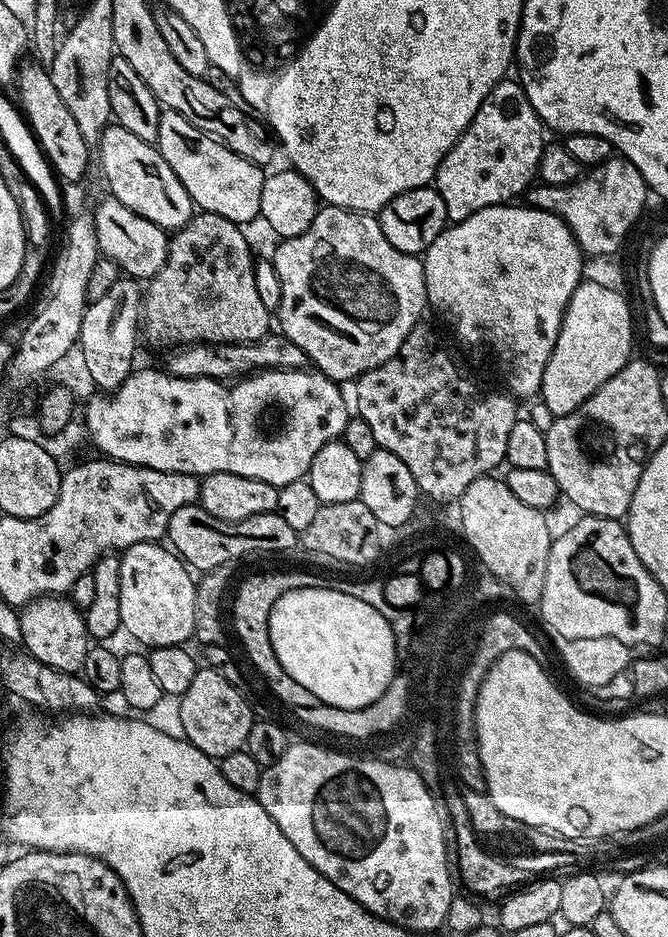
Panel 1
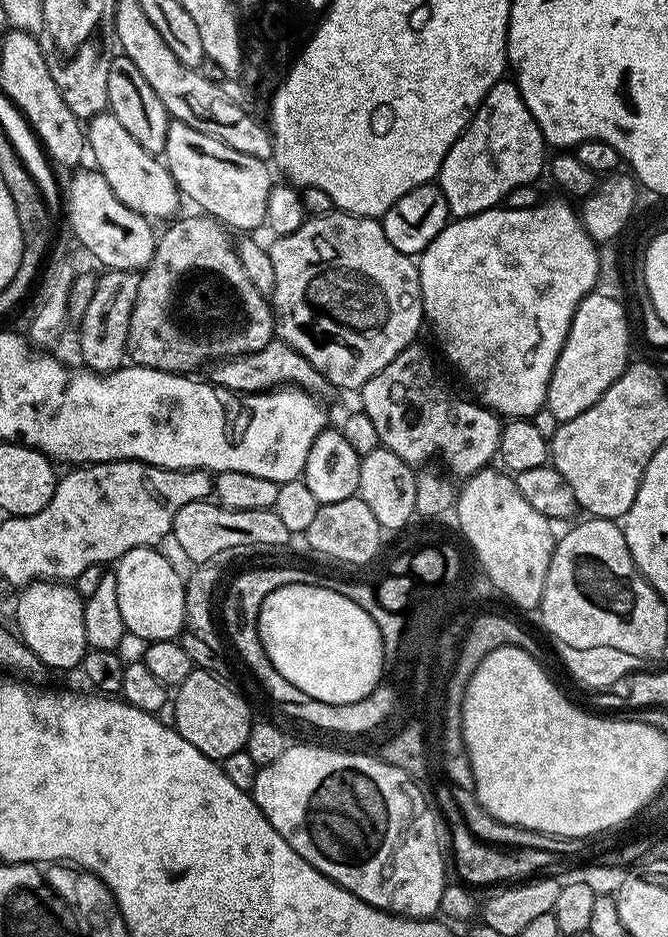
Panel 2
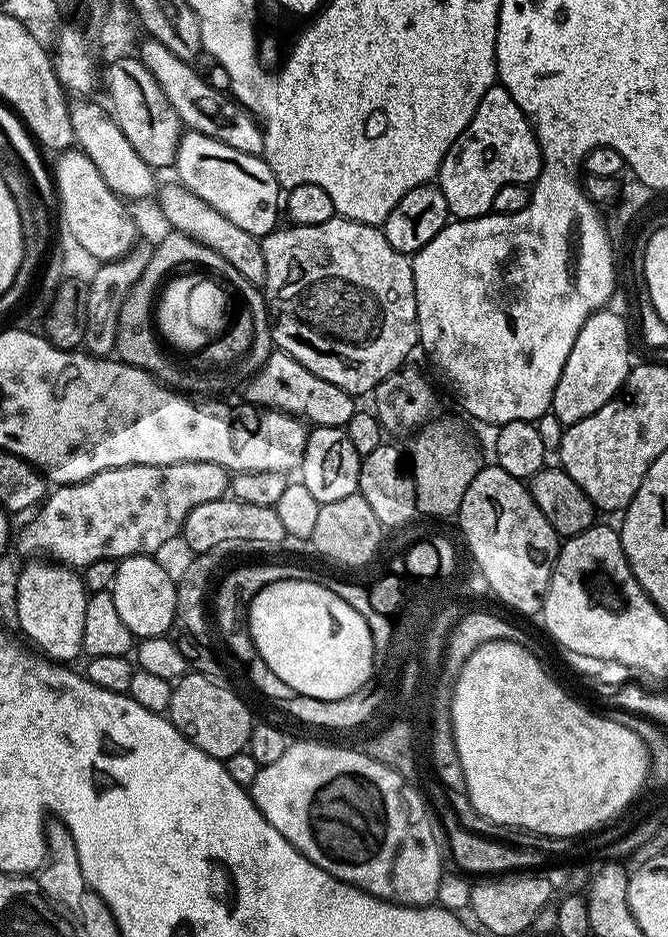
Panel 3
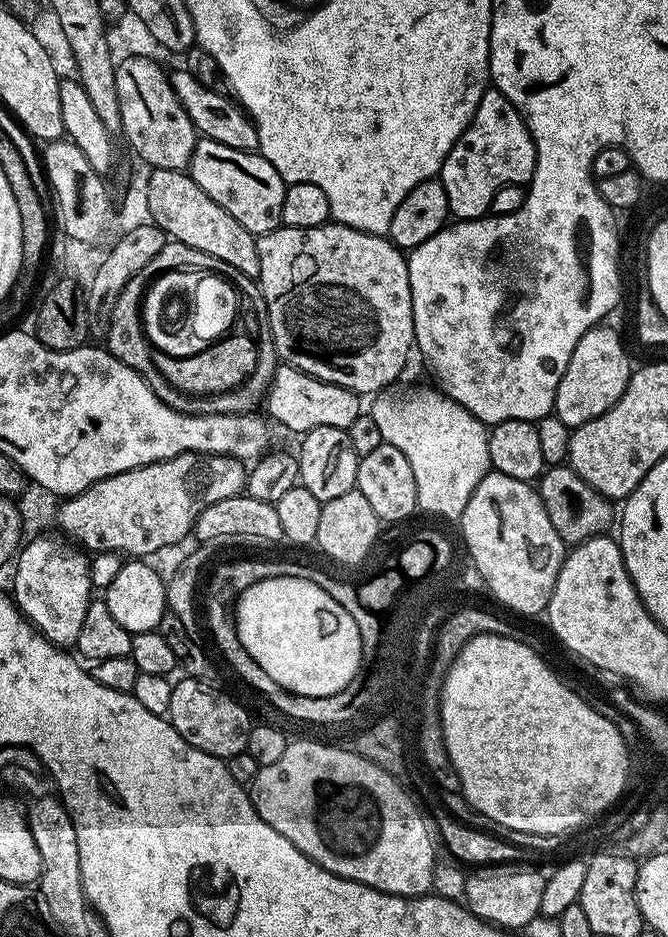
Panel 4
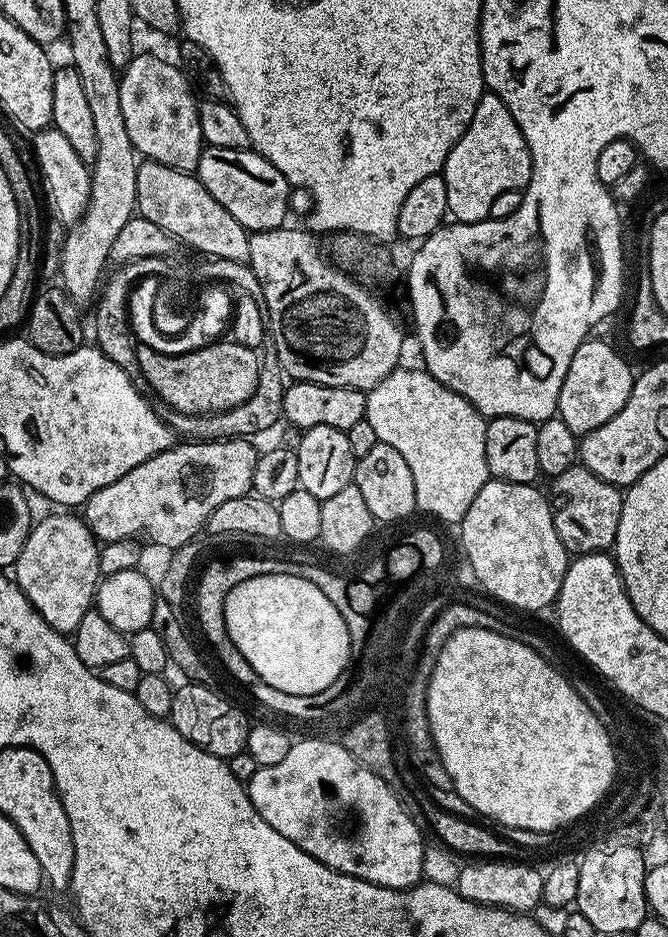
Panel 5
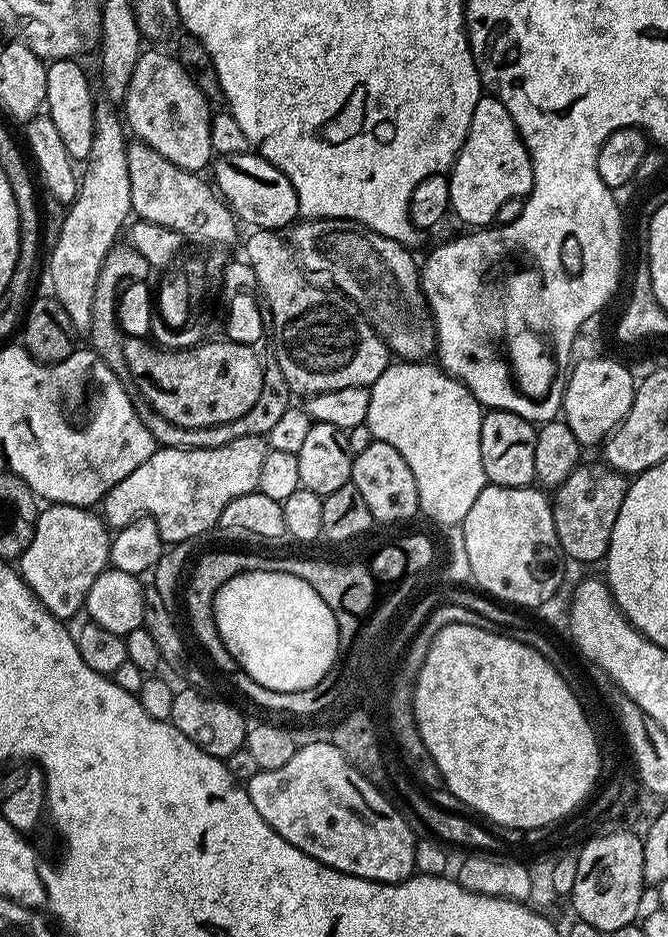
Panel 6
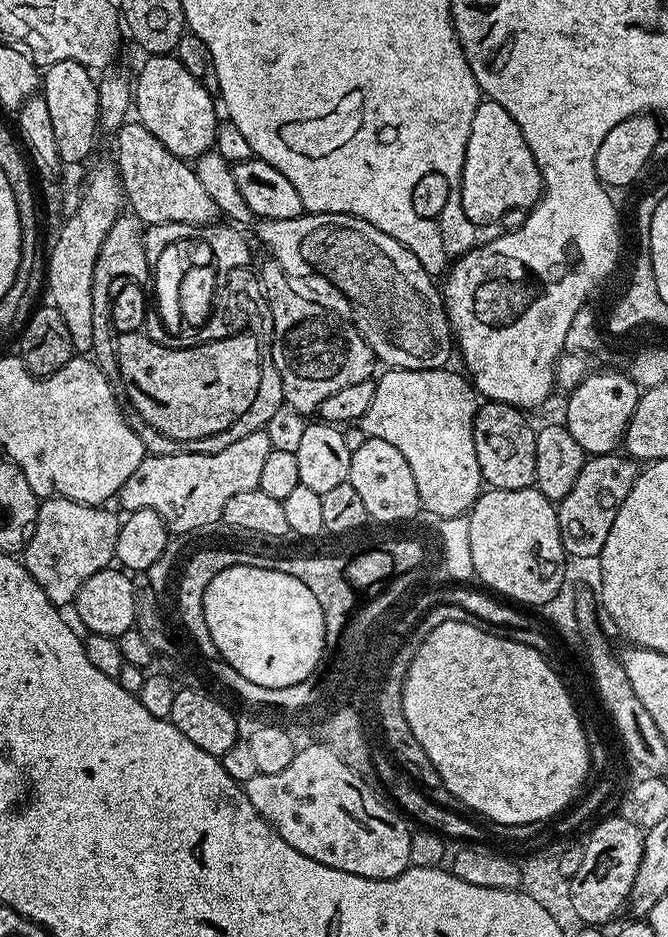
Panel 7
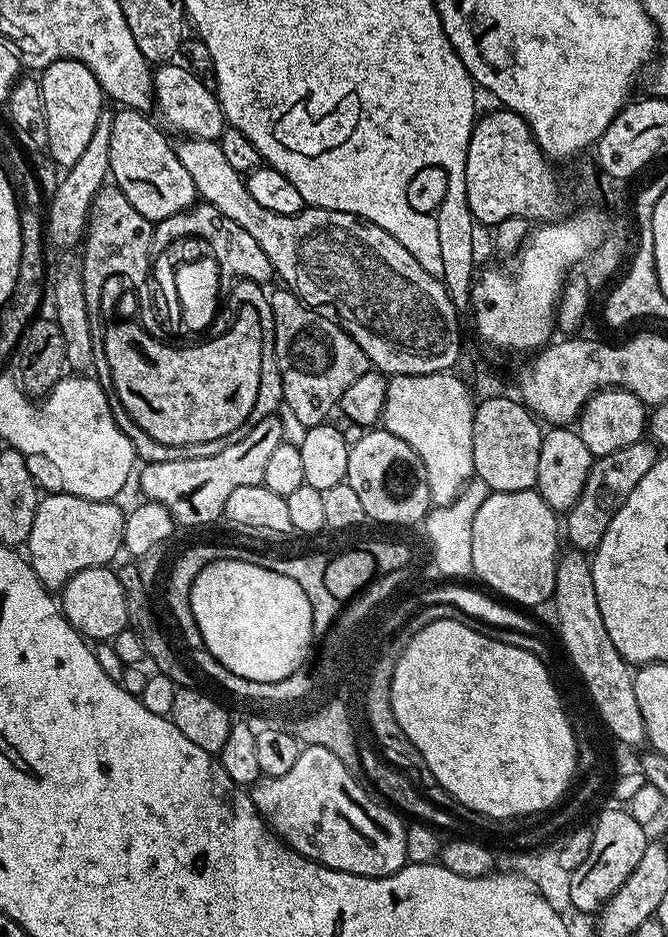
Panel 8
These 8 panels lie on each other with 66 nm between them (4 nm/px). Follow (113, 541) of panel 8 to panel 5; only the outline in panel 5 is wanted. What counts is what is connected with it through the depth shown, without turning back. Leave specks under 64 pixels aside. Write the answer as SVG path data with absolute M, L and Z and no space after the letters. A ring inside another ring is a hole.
M56 510L53 516L44 516L32 525L32 532L26 538L22 546L22 554L18 554L14 565L14 579L16 585L26 594L26 598L32 604L42 618L54 630L62 634L71 634L76 631L78 622L82 617L93 611L96 598L96 585L100 583L100 549L101 545L96 535L88 529L88 523L79 515L67 516L67 511Z

